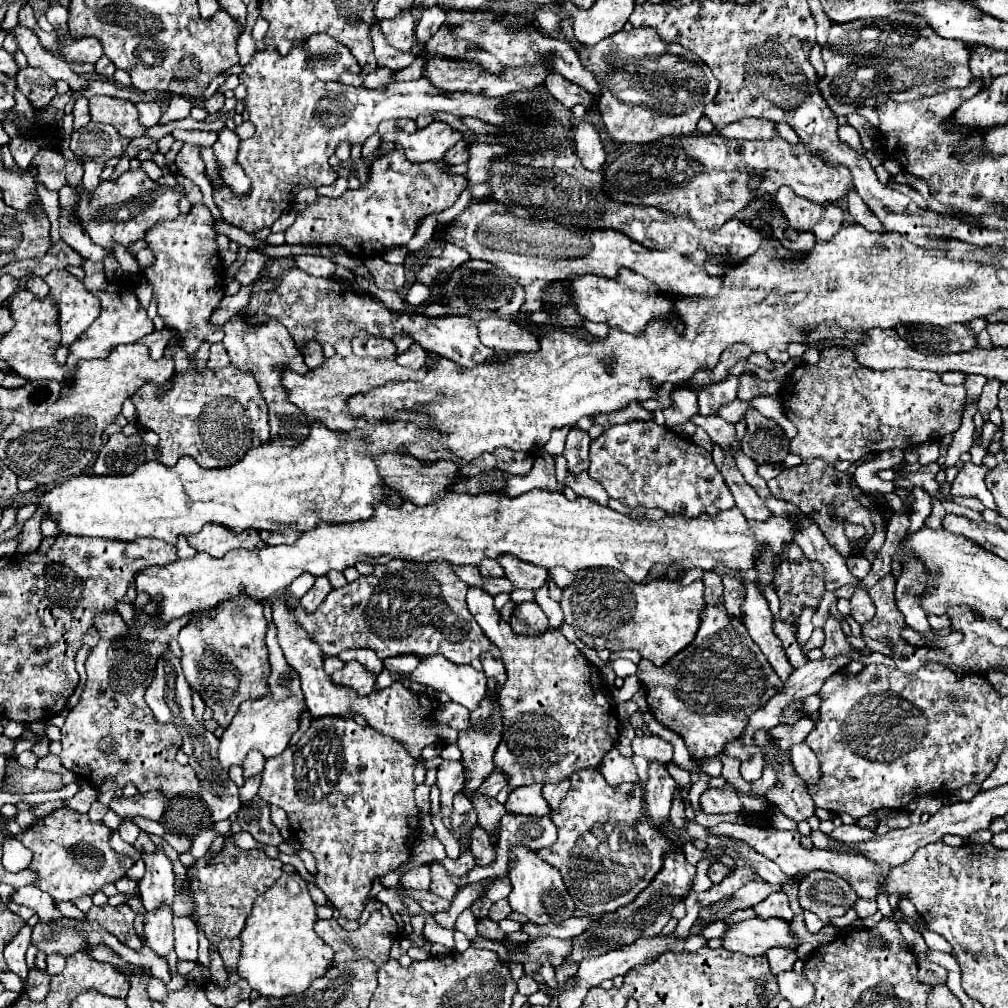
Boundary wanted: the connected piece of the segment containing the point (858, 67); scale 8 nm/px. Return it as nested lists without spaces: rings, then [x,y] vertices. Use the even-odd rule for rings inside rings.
[[[917,28],[913,32],[915,42],[909,46],[887,46],[879,42],[863,42],[863,44],[851,44],[843,46],[843,42],[827,42],[827,46],[821,50],[823,60],[827,64],[827,76],[819,82],[821,94],[825,96],[825,102],[837,116],[845,116],[849,112],[855,112],[857,106],[875,106],[881,104],[883,100],[917,100],[925,98],[949,88],[965,88],[971,84],[969,76],[969,44],[959,42],[959,40],[945,40],[937,36],[929,28]]]

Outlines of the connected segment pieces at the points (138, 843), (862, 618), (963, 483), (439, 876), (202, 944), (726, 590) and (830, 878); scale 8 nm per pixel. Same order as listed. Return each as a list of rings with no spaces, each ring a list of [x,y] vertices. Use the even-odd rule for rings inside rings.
[[[141,832],[139,834],[139,838],[135,840],[135,844],[133,844],[141,854],[145,854],[145,852],[153,852],[153,848],[155,848],[155,844],[153,844],[153,840],[149,838],[149,834],[145,834],[145,832]]]
[[[857,582],[857,590],[851,596],[851,616],[857,620],[857,624],[865,624],[875,616],[875,604],[867,594],[869,590]]]
[[[967,462],[967,464],[959,470],[957,478],[953,480],[953,488],[951,488],[953,496],[977,498],[979,502],[983,502],[985,508],[995,510],[995,508],[993,508],[993,496],[991,496],[991,492],[985,488],[985,482],[983,482],[987,470],[989,470],[989,468],[983,466],[983,464],[977,466],[977,464],[973,464],[973,462]]]
[[[433,864],[433,892],[445,900],[451,900],[457,894],[457,886],[449,880],[449,872],[441,864]]]
[[[197,924],[197,932],[199,932],[199,964],[207,966],[209,964],[209,940],[205,938],[199,924]]]
[[[723,576],[723,596],[725,596],[725,610],[731,618],[737,618],[743,622],[743,598],[745,598],[745,586],[729,576]]]
[[[809,872],[799,884],[801,908],[817,914],[823,922],[843,916],[855,900],[857,894],[853,894],[849,882],[841,880],[841,876],[833,876],[831,872]]]

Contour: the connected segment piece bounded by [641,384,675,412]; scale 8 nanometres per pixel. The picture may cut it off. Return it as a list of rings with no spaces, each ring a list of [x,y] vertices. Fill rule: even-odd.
[[[653,384],[653,388],[657,388],[657,398],[649,398],[649,400],[645,400],[645,402],[641,402],[641,406],[645,408],[645,410],[665,410],[665,408],[669,408],[669,402],[671,402],[671,390],[675,388],[675,386],[671,386],[671,384],[663,384],[663,386],[657,386],[657,384]]]

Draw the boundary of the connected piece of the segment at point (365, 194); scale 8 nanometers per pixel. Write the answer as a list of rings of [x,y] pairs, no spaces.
[[[401,144],[379,156],[369,174],[369,182],[359,190],[347,190],[341,198],[317,198],[311,206],[297,212],[295,222],[285,230],[287,244],[339,244],[351,256],[371,258],[391,246],[405,246],[415,226],[429,214],[451,208],[467,188],[467,176],[449,174],[447,162],[413,164],[405,158]]]

